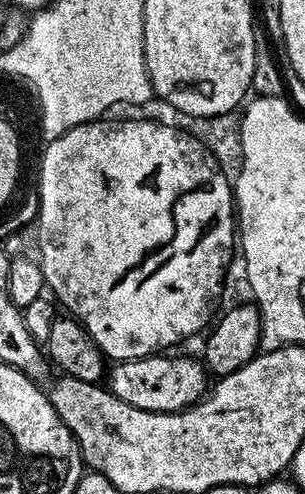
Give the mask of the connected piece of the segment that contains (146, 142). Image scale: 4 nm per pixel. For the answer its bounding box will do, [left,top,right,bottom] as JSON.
[34,118,238,362]

